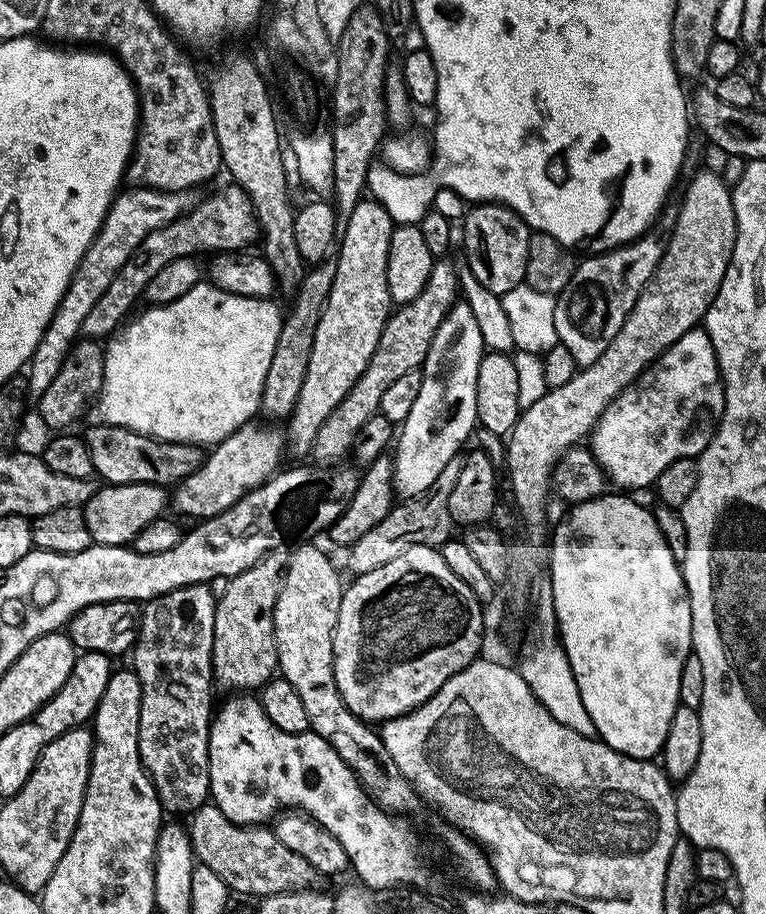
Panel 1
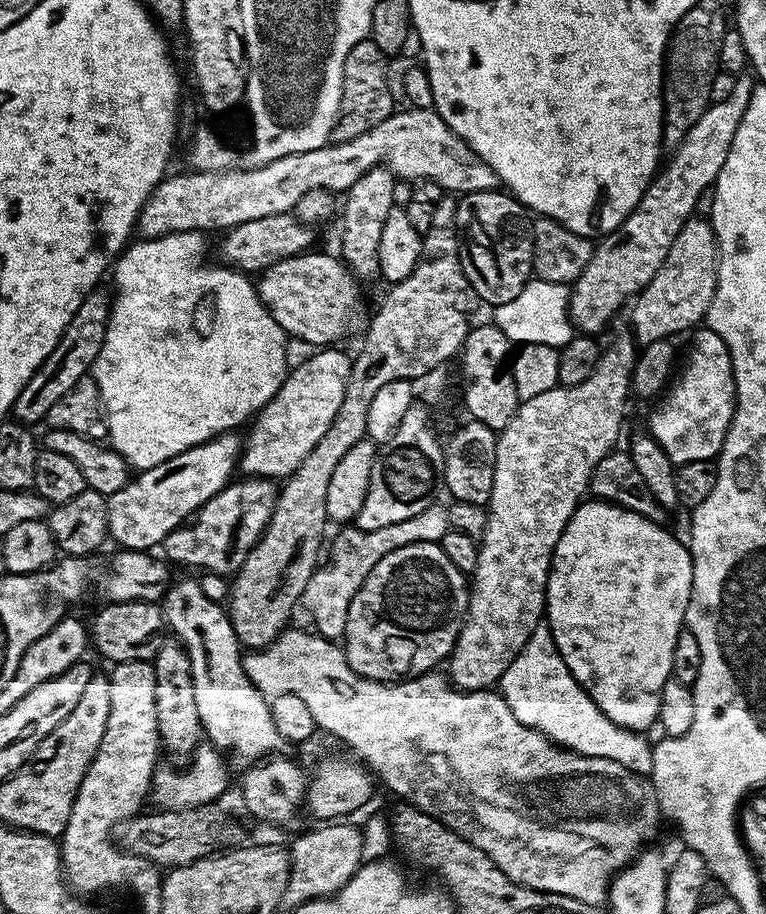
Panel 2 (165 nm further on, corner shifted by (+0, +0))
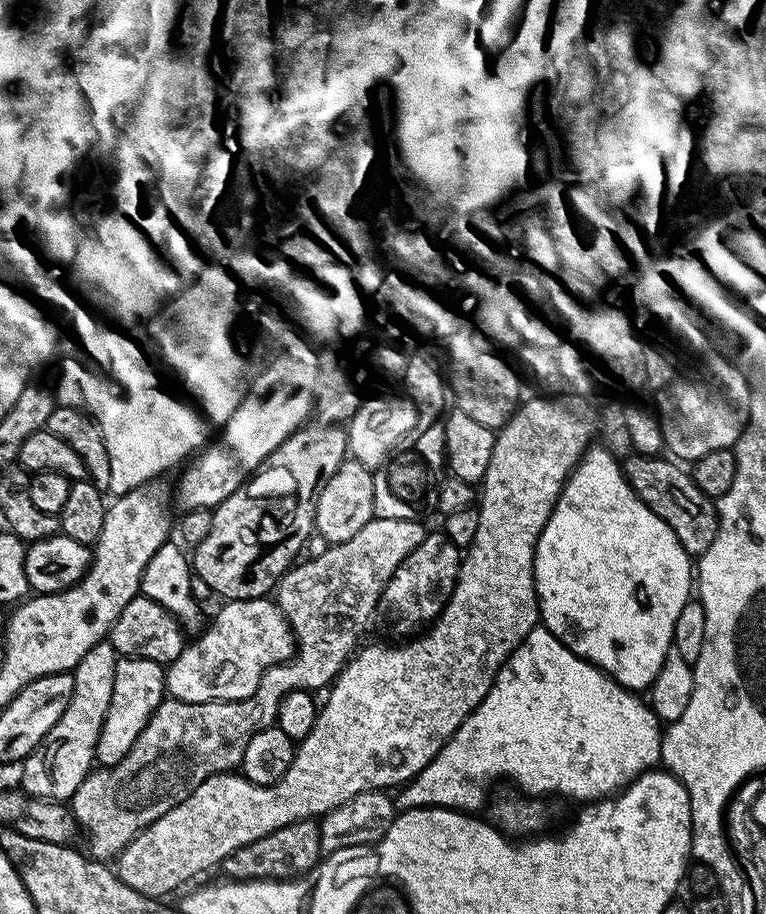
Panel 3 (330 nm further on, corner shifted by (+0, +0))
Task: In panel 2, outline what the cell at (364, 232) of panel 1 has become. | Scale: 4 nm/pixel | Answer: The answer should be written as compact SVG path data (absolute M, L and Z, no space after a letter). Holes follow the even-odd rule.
M377 166L362 178L358 178L358 182L354 182L354 186L350 186L343 197L342 215L339 217L341 220L338 252L349 270L352 271L352 275L361 281L377 279L380 276L378 241L382 238L386 218L390 218L390 210L398 204L396 184L398 185L398 180L393 176L391 168Z

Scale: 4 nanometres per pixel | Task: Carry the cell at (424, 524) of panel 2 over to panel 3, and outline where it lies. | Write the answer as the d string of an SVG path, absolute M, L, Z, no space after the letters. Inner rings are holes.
M376 516L370 522L366 522L366 526L362 526L362 530L354 534L354 538L346 538L346 542L325 547L326 550L321 556L306 561L304 565L301 563L289 568L280 577L274 600L292 628L296 643L292 659L270 666L266 674L262 674L262 682L258 682L258 690L254 690L250 698L215 700L205 704L187 704L181 700L164 699L154 710L146 730L138 734L138 742L130 746L130 754L126 754L122 762L111 767L100 766L89 772L82 786L78 786L78 790L73 794L70 809L79 824L79 831L84 836L88 835L91 859L111 861L143 828L149 828L155 820L162 818L162 814L174 810L174 806L190 798L190 794L194 794L194 790L198 790L198 786L202 786L206 778L217 776L220 772L239 769L250 738L254 738L258 730L266 730L275 725L278 706L282 698L286 698L286 694L315 693L316 688L324 690L331 685L346 661L353 655L357 647L356 639L359 638L364 623L371 618L372 611L377 611L386 582L390 582L394 570L398 570L406 554L413 552L423 542L426 528L422 525L420 520Z

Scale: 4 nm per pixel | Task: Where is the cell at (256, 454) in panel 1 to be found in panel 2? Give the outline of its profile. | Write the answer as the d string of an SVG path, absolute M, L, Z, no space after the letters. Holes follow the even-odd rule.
M336 346L321 347L297 368L295 365L282 382L278 394L274 394L268 405L256 413L238 461L239 471L245 477L283 481L302 466L302 458L306 458L306 454L318 446L322 434L330 430L330 422L334 422L334 414L338 414L338 406L342 406L353 362L351 355L338 349Z

